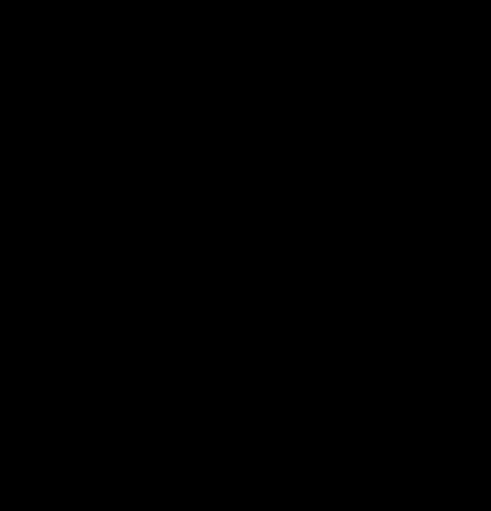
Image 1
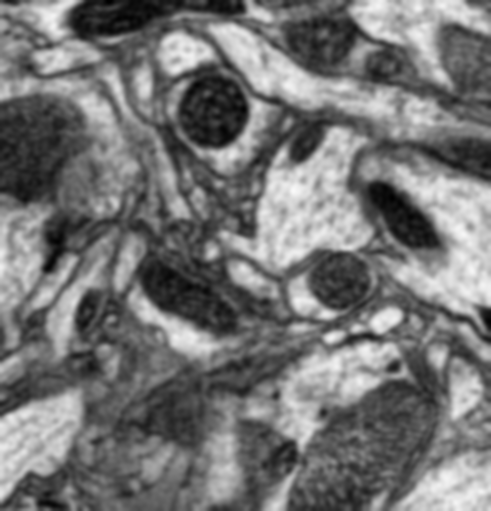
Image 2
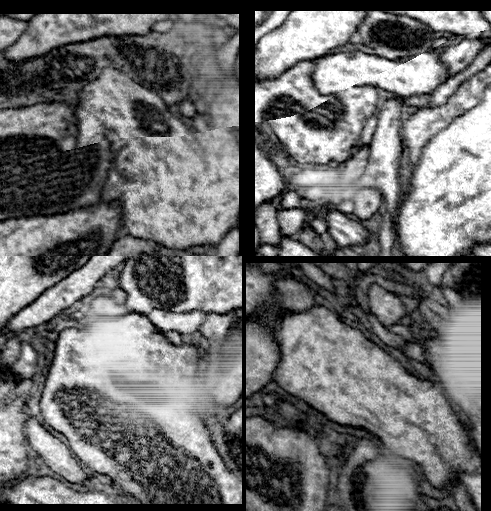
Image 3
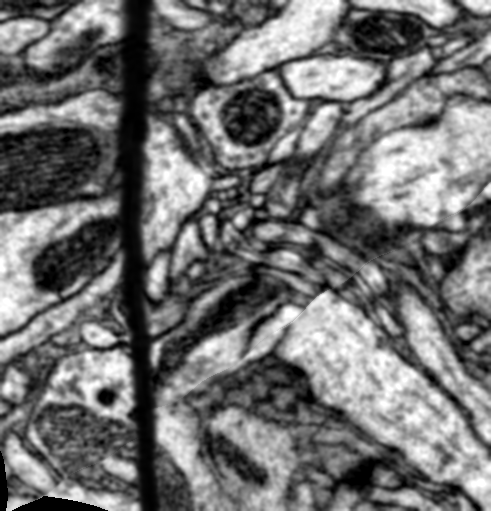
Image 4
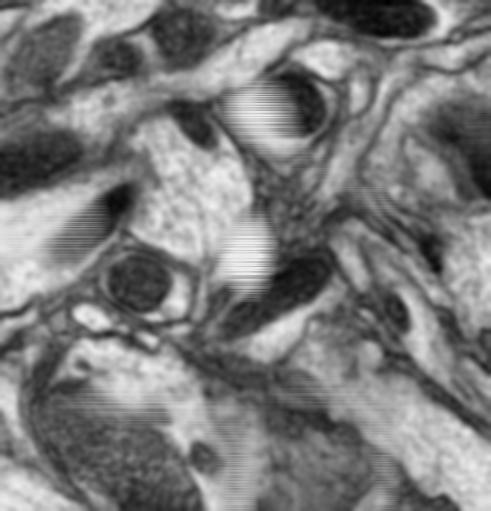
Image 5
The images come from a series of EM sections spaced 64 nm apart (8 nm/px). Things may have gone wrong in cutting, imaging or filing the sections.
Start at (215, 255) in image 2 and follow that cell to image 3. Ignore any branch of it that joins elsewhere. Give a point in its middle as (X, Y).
(290, 221)

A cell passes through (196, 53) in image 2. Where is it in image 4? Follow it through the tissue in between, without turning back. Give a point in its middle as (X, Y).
(316, 77)

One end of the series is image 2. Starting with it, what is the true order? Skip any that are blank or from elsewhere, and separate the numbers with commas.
2, 5, 4, 3

